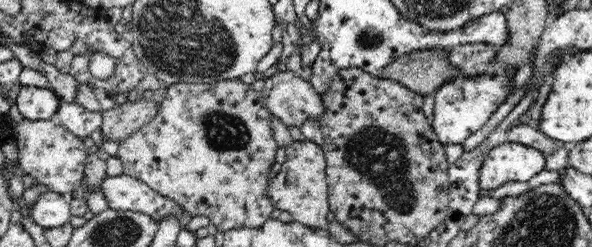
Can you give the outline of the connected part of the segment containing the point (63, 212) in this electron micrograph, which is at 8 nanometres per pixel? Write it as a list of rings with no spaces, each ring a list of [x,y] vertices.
[[[49,191],[39,195],[30,208],[30,215],[44,229],[57,228],[70,222],[72,216],[69,204],[68,196]]]

